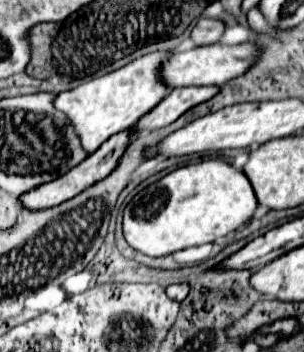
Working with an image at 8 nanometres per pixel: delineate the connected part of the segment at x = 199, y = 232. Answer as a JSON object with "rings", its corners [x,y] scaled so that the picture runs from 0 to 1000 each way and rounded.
{"rings":[[[681,452],[589,474],[457,543],[411,594],[405,668],[438,707],[490,730],[543,730],[615,702],[707,690],[813,639],[839,594],[845,560],[813,497],[727,452]]]}

